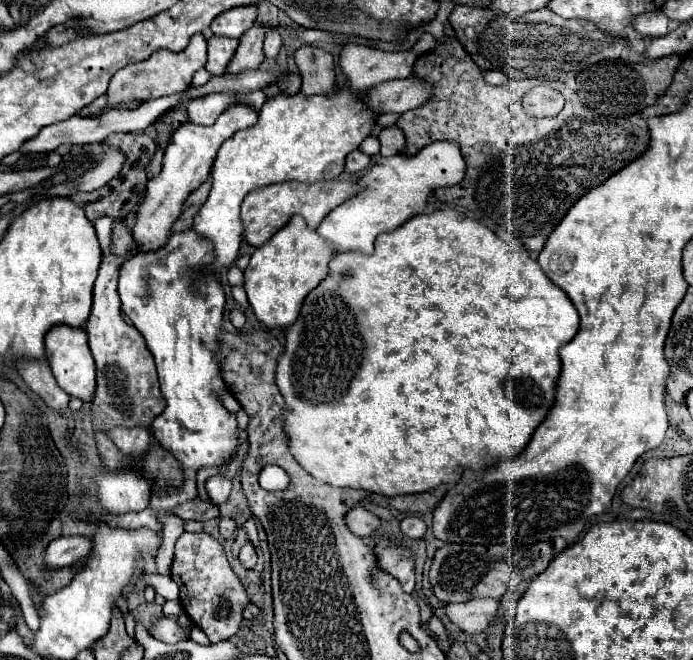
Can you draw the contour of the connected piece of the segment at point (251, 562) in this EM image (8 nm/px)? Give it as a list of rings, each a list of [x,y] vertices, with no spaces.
[[[245,543],[239,553],[239,561],[247,569],[253,569],[257,564],[257,554],[255,547],[251,543]]]

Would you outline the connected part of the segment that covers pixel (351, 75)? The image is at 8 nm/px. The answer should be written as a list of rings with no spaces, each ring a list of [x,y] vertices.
[[[347,43],[341,49],[339,65],[345,73],[345,79],[357,91],[363,91],[389,79],[405,79],[411,73],[415,57],[417,53],[413,49],[391,53]]]

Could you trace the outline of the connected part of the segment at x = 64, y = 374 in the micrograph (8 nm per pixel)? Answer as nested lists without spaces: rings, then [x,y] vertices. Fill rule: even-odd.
[[[55,325],[47,331],[45,337],[45,357],[51,365],[51,371],[63,391],[71,397],[91,401],[95,393],[95,363],[87,345],[87,333],[83,329],[71,329],[71,325]]]

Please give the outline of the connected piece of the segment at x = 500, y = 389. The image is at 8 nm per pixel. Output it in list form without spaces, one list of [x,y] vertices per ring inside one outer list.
[[[453,209],[415,215],[399,229],[379,235],[371,255],[337,253],[329,263],[329,275],[305,297],[297,321],[285,329],[285,351],[277,361],[277,385],[285,399],[283,429],[289,439],[291,455],[307,473],[323,483],[365,489],[385,497],[423,493],[441,483],[455,485],[463,469],[483,469],[483,465],[515,457],[525,449],[531,433],[551,409],[555,379],[561,371],[559,347],[569,343],[577,329],[579,315],[571,299],[541,271],[539,263],[533,261],[521,245],[499,239],[479,221]]]

